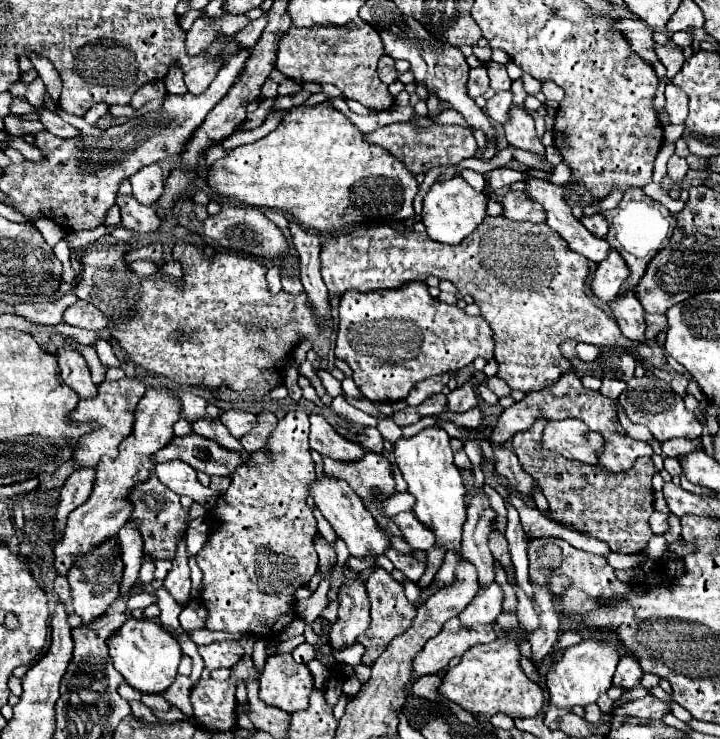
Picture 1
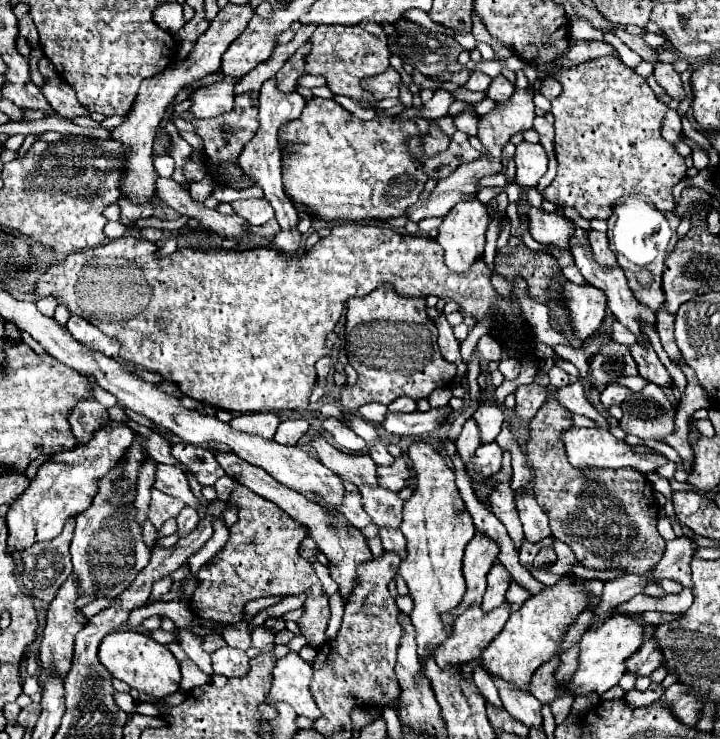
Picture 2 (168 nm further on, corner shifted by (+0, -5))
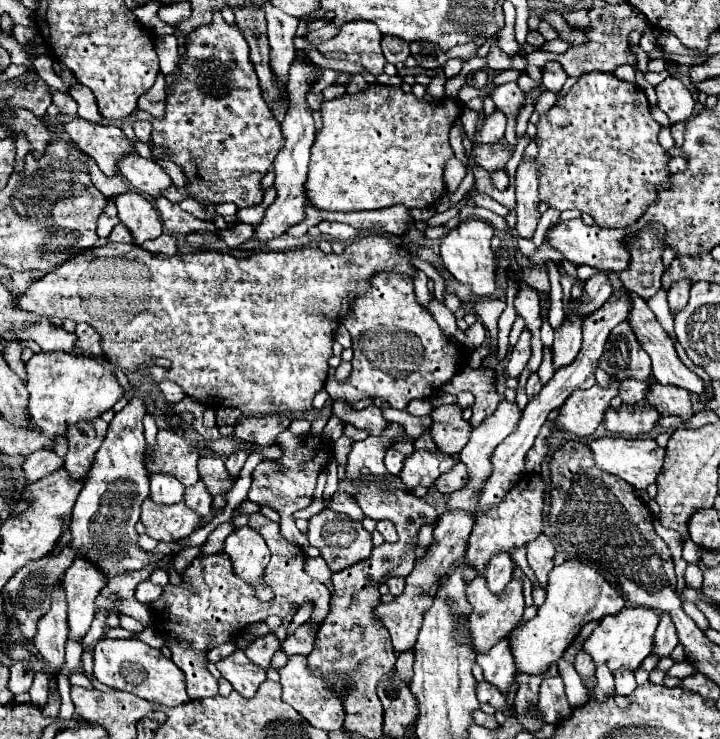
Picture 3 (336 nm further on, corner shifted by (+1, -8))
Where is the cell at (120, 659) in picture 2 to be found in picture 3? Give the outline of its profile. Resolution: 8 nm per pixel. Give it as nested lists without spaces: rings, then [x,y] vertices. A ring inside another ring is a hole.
[[[102,638],[94,648],[94,676],[110,688],[124,690],[164,706],[180,706],[190,700],[186,694],[184,672],[172,660],[164,658],[160,650],[154,650],[140,640]]]

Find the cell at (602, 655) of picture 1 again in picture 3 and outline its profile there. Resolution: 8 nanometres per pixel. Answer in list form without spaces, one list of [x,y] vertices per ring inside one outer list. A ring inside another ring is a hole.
[[[628,606],[618,616],[606,616],[606,620],[598,624],[598,628],[590,634],[590,638],[584,642],[582,648],[594,658],[596,666],[606,664],[612,674],[620,668],[636,670],[640,662],[652,652],[654,632],[658,622],[660,622],[660,616],[654,610],[644,606]]]

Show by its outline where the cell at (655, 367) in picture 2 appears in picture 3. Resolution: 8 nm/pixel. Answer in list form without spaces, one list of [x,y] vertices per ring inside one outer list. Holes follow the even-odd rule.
[[[655,382],[646,392],[646,400],[654,404],[662,416],[678,416],[682,422],[688,422],[694,416],[690,392],[682,388]]]

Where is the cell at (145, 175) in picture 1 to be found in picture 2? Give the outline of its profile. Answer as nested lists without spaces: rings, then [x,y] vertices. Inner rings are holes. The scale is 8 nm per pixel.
[[[121,197],[119,199],[119,207],[121,207],[121,223],[127,227],[133,221],[141,219],[141,217],[151,217],[153,215],[153,203],[145,201],[145,203],[133,203],[129,197]]]

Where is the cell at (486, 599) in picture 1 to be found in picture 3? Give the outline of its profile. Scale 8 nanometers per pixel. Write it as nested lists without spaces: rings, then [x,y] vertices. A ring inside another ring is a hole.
[[[506,552],[494,554],[486,568],[484,568],[486,580],[488,580],[488,588],[492,592],[502,592],[502,588],[506,588],[506,584],[512,578],[512,558]]]

